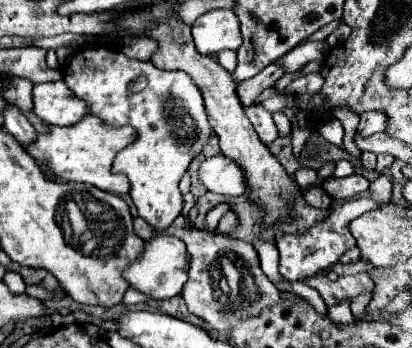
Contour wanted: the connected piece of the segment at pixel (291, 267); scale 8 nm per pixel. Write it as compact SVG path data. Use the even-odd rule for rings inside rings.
M353 199L349 203L343 203L335 209L331 209L329 217L323 223L313 225L303 235L277 235L277 249L281 255L281 267L279 267L281 275L287 281L303 281L303 277L311 277L317 271L325 269L327 265L337 263L345 251L349 251L357 245L355 237L349 233L349 227L347 227L349 221L371 209L377 209L377 207L379 205L371 199Z

